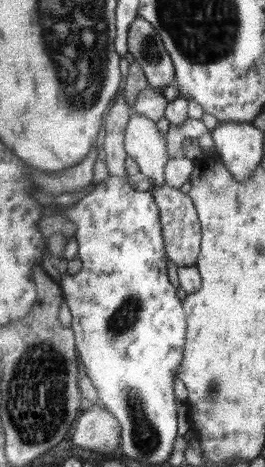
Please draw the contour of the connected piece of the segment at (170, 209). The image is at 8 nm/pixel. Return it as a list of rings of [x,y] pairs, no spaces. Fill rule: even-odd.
[[[166,184],[150,186],[148,191],[152,194],[154,203],[158,208],[161,236],[163,237],[167,259],[170,259],[177,266],[194,266],[199,254],[201,229],[191,199],[187,194]]]

